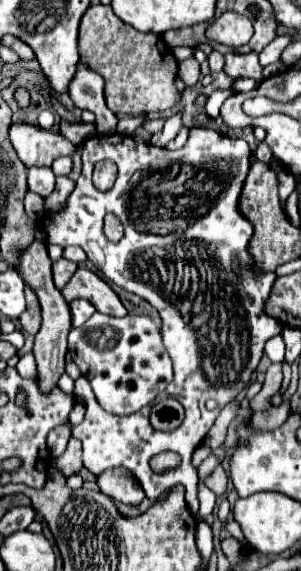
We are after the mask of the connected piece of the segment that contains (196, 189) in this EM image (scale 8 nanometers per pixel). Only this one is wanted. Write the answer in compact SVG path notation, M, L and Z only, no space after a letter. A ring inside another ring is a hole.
M193 127L183 149L169 151L165 147L155 147L149 143L139 143L131 135L93 135L83 143L83 173L75 185L75 191L67 199L65 211L55 219L47 217L43 227L47 231L47 243L61 247L79 245L89 261L115 285L123 287L129 293L143 297L151 303L161 315L161 337L163 345L173 361L175 379L167 386L165 392L176 398L185 407L183 423L171 431L161 433L151 429L149 411L151 405L139 409L133 415L111 415L95 399L91 385L85 377L75 381L75 395L85 397L85 419L81 425L73 427L73 437L83 443L83 459L91 461L91 473L99 475L109 467L125 467L135 473L139 483L145 489L145 495L151 501L157 501L173 485L181 483L187 489L189 507L195 509L197 503L197 469L191 463L191 453L203 443L213 421L221 409L235 399L251 381L253 371L257 369L265 343L281 333L281 325L263 313L265 299L269 297L275 273L263 273L255 269L255 259L249 255L249 239L253 237L253 225L237 211L237 199L241 197L241 187L249 173L251 151L247 141L221 135L209 127ZM111 159L119 167L117 181L111 191L101 193L91 183L91 171L97 161ZM113 213L125 227L125 235L119 243L111 243L103 235L103 217ZM173 451L181 455L181 467L157 475L151 471L149 461L157 453Z

